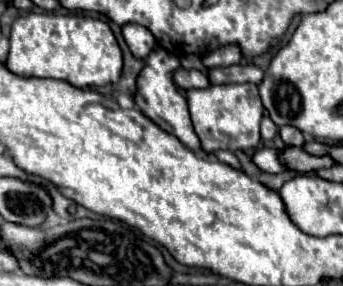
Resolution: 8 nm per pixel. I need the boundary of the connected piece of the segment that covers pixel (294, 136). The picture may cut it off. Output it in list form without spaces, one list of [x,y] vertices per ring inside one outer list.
[[[281,126],[279,136],[285,142],[285,146],[301,146],[305,142],[303,134],[295,126]]]

